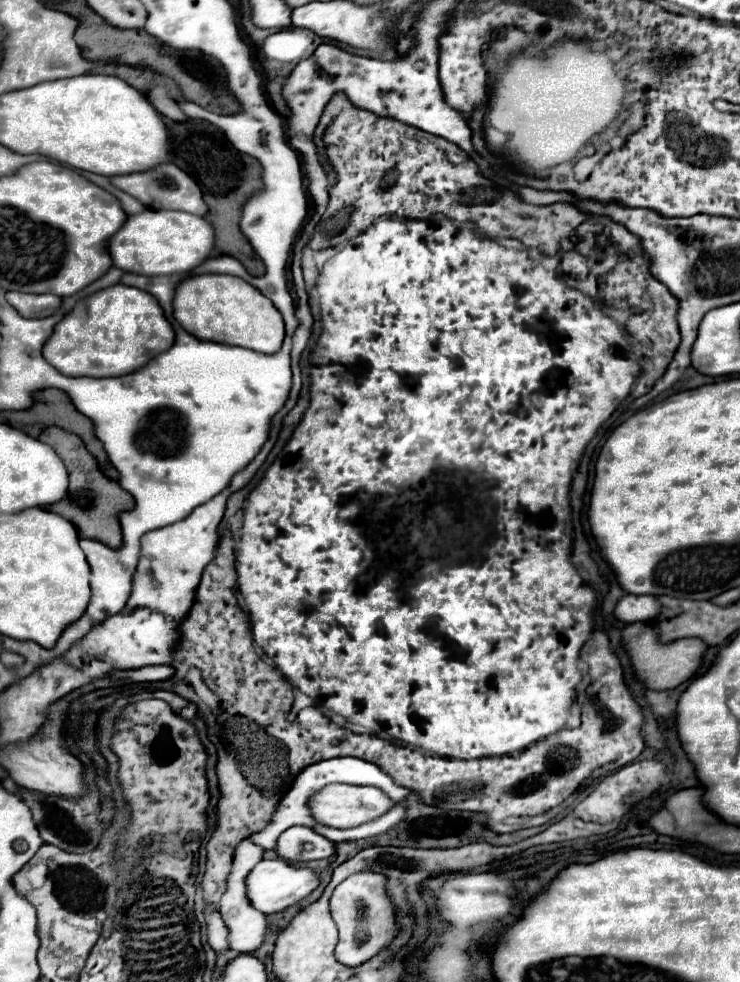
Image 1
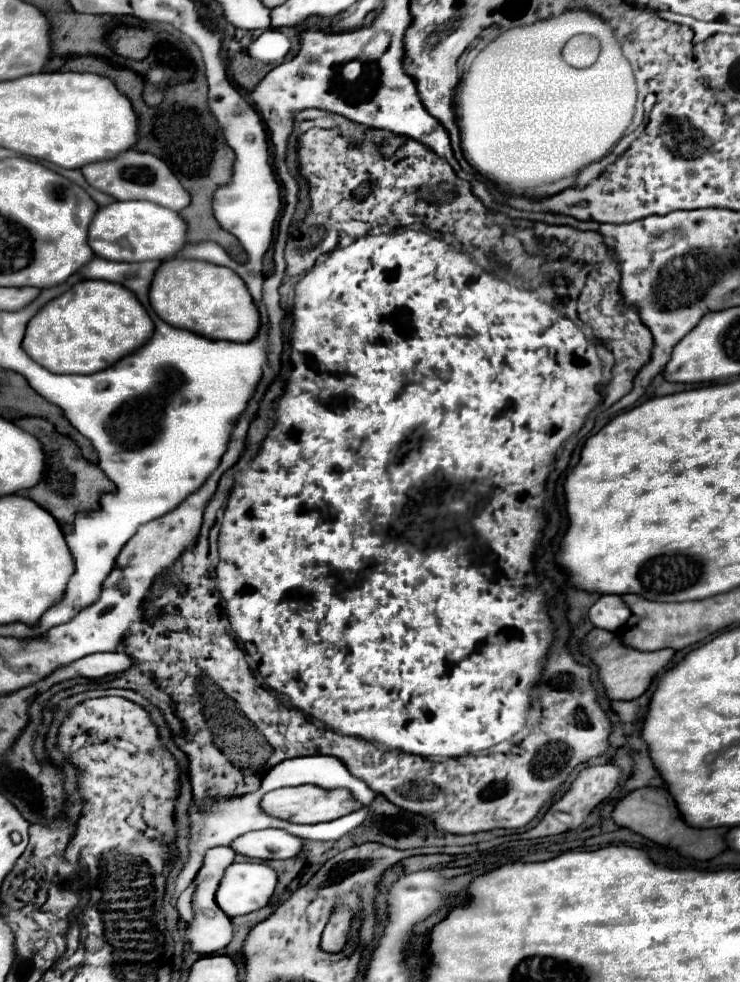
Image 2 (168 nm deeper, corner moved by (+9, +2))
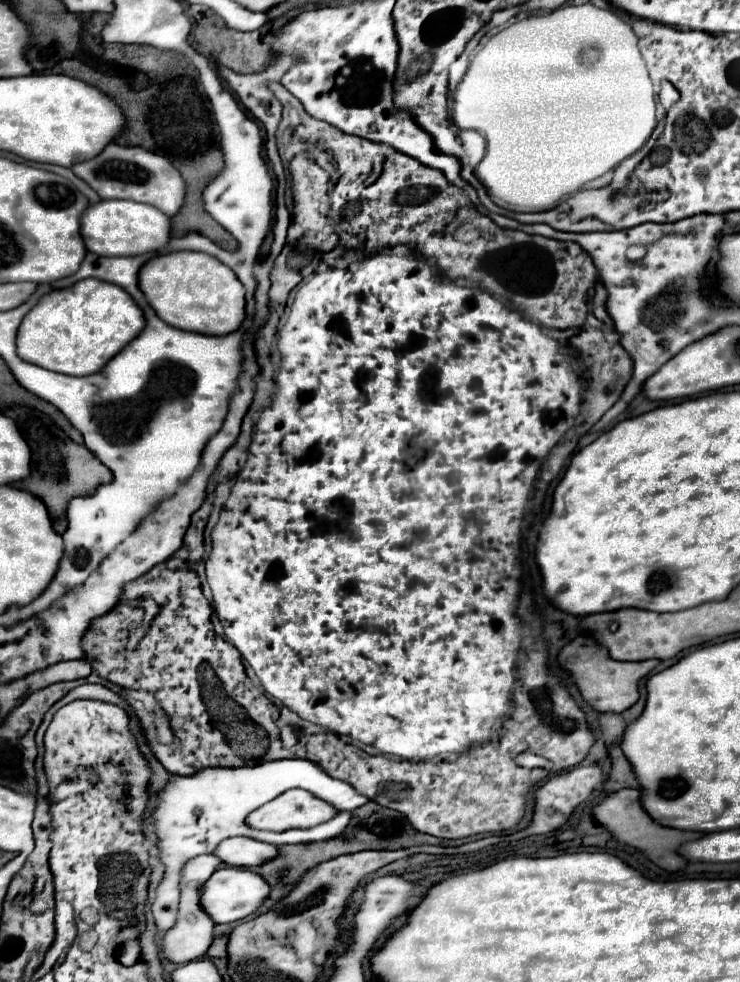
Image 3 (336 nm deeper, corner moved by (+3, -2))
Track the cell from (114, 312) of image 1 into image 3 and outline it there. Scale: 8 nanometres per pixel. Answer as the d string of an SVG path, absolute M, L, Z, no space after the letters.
M87 278L41 296L23 316L15 346L17 356L29 364L69 376L89 376L99 372L131 338L137 338L143 328L143 312L125 290L109 282Z

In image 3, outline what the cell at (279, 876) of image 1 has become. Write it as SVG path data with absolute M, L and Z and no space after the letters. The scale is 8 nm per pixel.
M225 866L217 872L211 874L211 878L201 886L201 894L199 894L199 906L205 910L205 914L217 922L235 922L235 920L243 920L249 914L253 914L261 902L269 896L269 884L255 872L245 870L245 868L233 868L233 866Z

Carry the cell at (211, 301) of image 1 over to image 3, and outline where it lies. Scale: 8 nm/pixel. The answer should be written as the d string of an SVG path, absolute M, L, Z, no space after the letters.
M167 252L153 256L139 270L139 288L157 316L181 330L225 336L237 330L245 318L245 288L229 266L205 252Z

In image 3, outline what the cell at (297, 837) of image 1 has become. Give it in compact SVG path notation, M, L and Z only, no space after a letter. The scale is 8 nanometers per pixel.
M229 838L221 842L213 854L227 866L251 868L273 860L277 856L277 846L253 838Z

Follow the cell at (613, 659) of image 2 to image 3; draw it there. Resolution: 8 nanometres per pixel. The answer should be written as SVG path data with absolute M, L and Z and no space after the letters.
M581 634L575 640L571 640L569 644L565 644L561 648L557 660L571 674L571 678L573 678L575 686L579 688L583 700L593 710L613 712L613 714L619 714L619 712L631 708L637 702L637 698L639 698L637 682L657 666L657 660L645 660L645 662L611 660L609 654L605 652L605 648L597 646L597 642L587 634Z

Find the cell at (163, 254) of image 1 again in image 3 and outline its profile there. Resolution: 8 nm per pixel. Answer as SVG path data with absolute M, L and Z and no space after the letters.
M99 200L81 214L81 238L85 248L99 256L137 256L157 252L169 240L169 216L149 204L133 200Z

